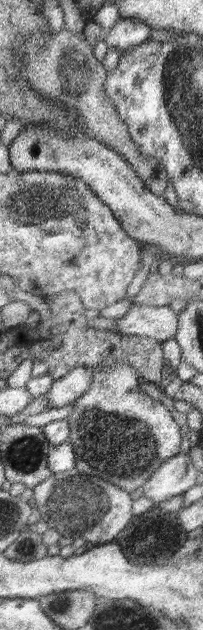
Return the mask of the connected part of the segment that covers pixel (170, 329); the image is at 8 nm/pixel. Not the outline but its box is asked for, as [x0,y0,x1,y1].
[115,304,179,342]

